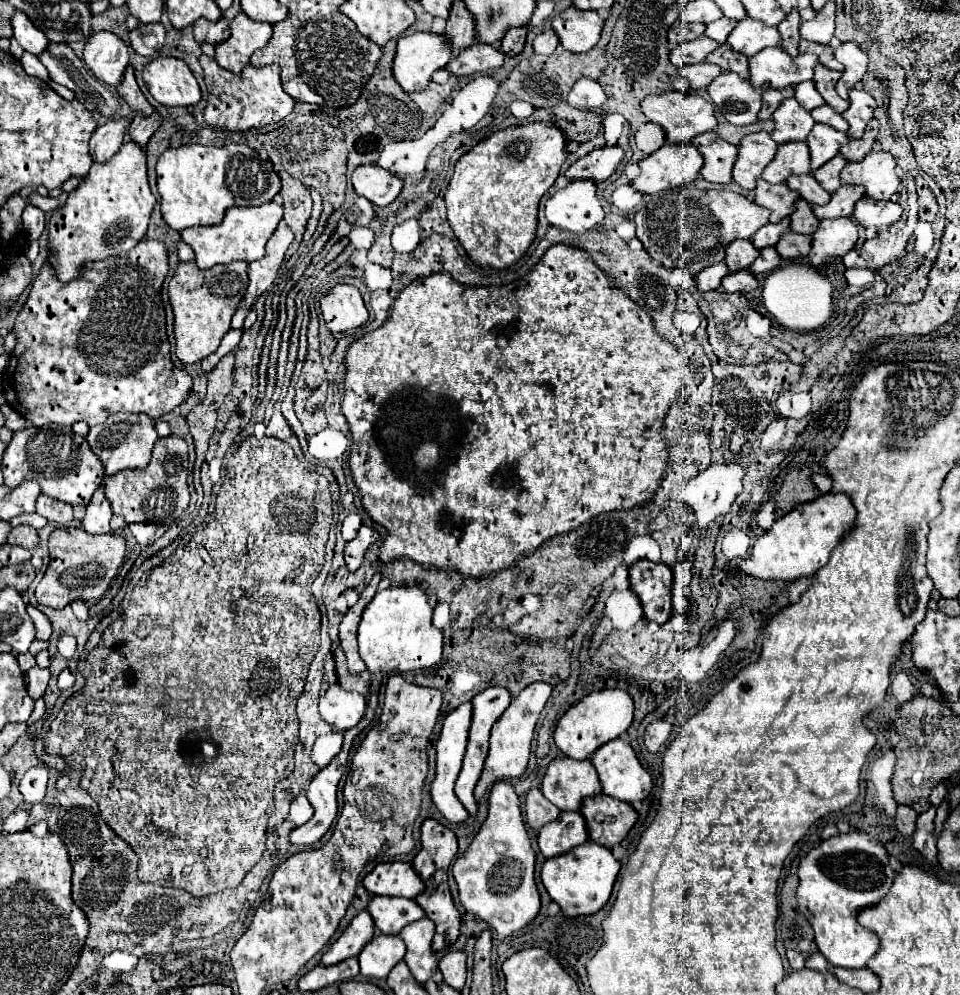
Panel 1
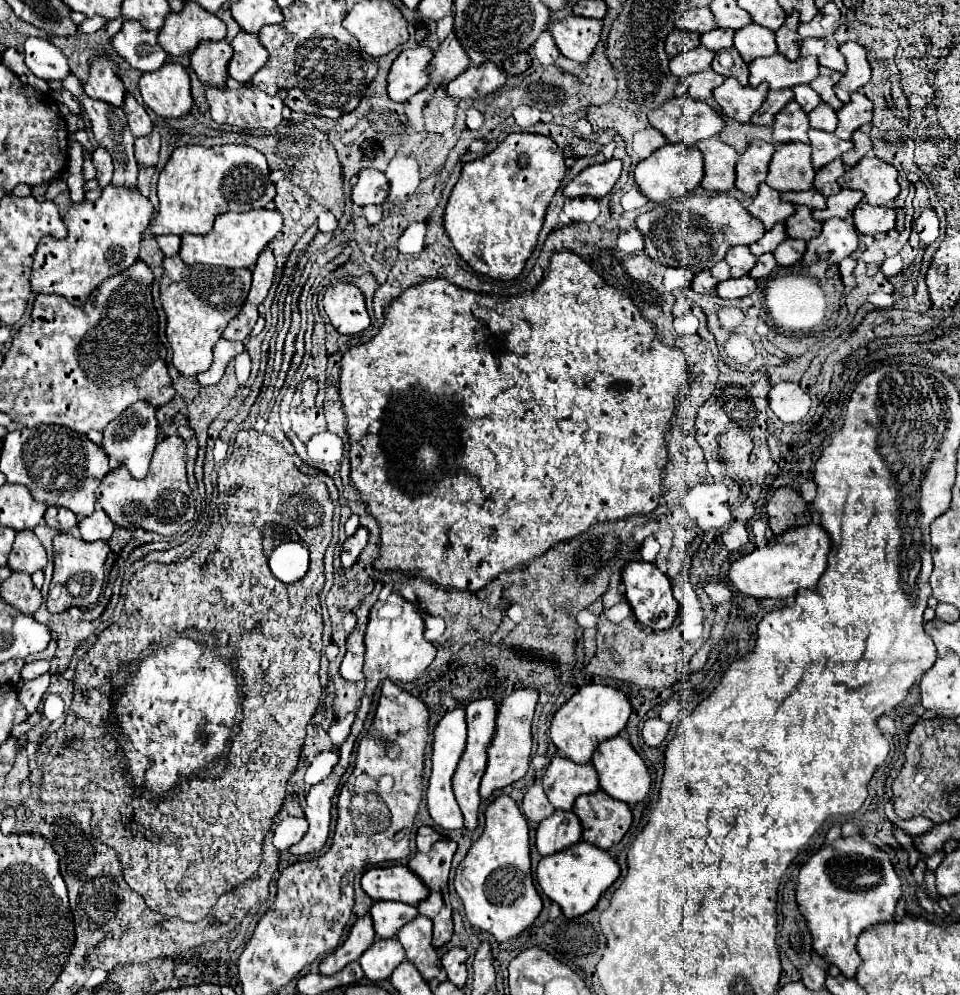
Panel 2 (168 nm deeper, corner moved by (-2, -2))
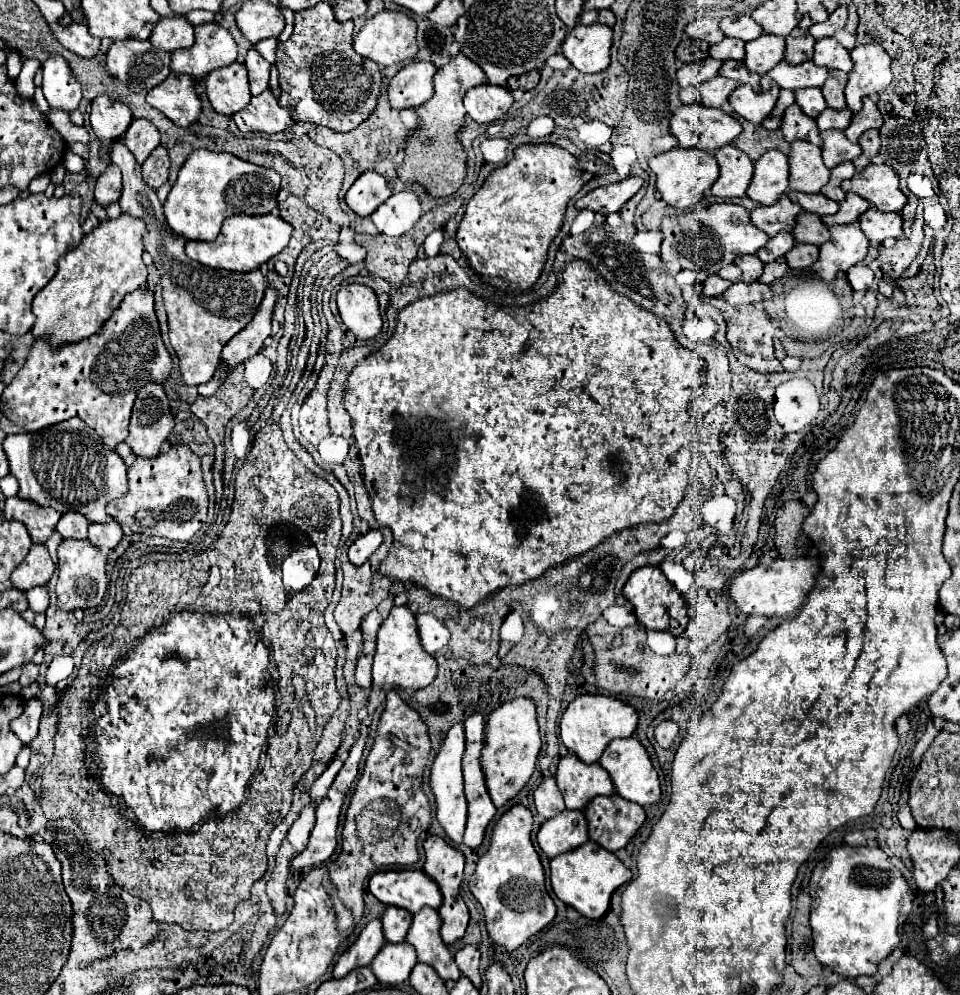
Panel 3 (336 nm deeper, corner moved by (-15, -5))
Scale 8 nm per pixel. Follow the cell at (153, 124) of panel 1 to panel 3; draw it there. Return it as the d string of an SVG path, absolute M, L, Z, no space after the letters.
M156 147L156 151L152 151L150 159L142 167L144 183L152 189L160 189L168 181L168 167L170 167L170 159L166 149Z

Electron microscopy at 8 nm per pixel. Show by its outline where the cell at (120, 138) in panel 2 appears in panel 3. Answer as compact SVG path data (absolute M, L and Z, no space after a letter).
M122 141L112 145L110 161L120 167L124 177L124 189L120 197L122 211L134 219L142 219L148 227L148 233L144 235L144 249L152 255L154 265L160 271L162 299L170 325L170 345L178 357L182 381L184 385L208 383L220 363L222 347L252 321L266 291L266 277L260 273L260 269L232 273L224 269L210 269L188 259L184 253L186 239L168 231L162 203L158 201L156 191L144 187L140 165L136 159L132 159L132 153L124 147Z

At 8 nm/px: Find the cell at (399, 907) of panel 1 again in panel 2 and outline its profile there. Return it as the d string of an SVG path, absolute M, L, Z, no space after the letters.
M375 902L371 908L373 926L379 938L393 938L399 928L417 918L417 908L405 902Z

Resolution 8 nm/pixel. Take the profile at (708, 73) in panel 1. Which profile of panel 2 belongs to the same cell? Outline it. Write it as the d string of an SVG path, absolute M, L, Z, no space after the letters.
M705 70L705 72L699 72L699 74L691 74L685 78L685 82L689 84L689 96L695 98L695 100L703 100L703 98L709 98L711 92L723 84L723 76L717 74L715 70Z

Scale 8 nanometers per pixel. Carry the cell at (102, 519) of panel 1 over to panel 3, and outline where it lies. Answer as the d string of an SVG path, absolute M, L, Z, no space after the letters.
M108 521L104 525L90 525L88 527L88 541L102 549L102 551L110 551L114 549L122 539L122 529L120 529L120 523L116 521Z

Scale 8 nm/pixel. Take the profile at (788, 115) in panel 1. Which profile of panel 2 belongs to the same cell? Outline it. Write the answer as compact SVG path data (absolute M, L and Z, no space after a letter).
M793 100L789 102L777 116L773 124L773 140L775 142L809 142L809 116L803 108Z

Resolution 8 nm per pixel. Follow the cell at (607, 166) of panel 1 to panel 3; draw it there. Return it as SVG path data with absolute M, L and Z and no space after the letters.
M630 175L628 179L624 181L618 181L614 185L608 185L608 187L598 187L594 189L592 193L584 195L582 199L576 201L576 209L582 211L582 209L590 209L594 213L602 213L602 215L608 215L608 213L618 213L626 201L630 201L642 187L642 179L640 177L634 177Z

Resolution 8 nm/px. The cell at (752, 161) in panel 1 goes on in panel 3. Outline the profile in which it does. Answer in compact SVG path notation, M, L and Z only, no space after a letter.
M768 151L754 163L754 177L746 195L760 205L774 205L788 191L788 159L780 151Z

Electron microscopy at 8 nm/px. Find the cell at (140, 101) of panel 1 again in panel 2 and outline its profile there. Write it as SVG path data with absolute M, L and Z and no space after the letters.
M127 94L125 96L125 102L123 102L123 110L127 114L127 124L129 124L129 130L133 132L135 138L139 136L145 136L153 130L153 122L147 114L147 110L143 108L143 104L139 104L133 94Z

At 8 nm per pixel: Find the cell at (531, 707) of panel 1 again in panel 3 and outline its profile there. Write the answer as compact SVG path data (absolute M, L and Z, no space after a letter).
M514 699L494 709L486 719L484 749L480 753L480 767L484 773L486 789L496 807L516 797L534 773L540 753L540 731L536 721L536 705L530 699Z

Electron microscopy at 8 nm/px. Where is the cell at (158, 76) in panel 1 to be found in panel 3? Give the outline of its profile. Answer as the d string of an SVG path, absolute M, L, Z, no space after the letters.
M170 75L154 89L150 89L146 95L146 103L162 111L178 127L190 127L202 111L192 79L178 75Z

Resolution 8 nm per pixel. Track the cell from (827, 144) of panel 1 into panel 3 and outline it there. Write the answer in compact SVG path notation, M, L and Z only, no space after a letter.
M828 129L822 133L824 145L822 145L822 157L824 157L824 165L828 169L844 163L844 161L852 161L856 159L862 149L856 143L850 143L842 131L838 129Z

